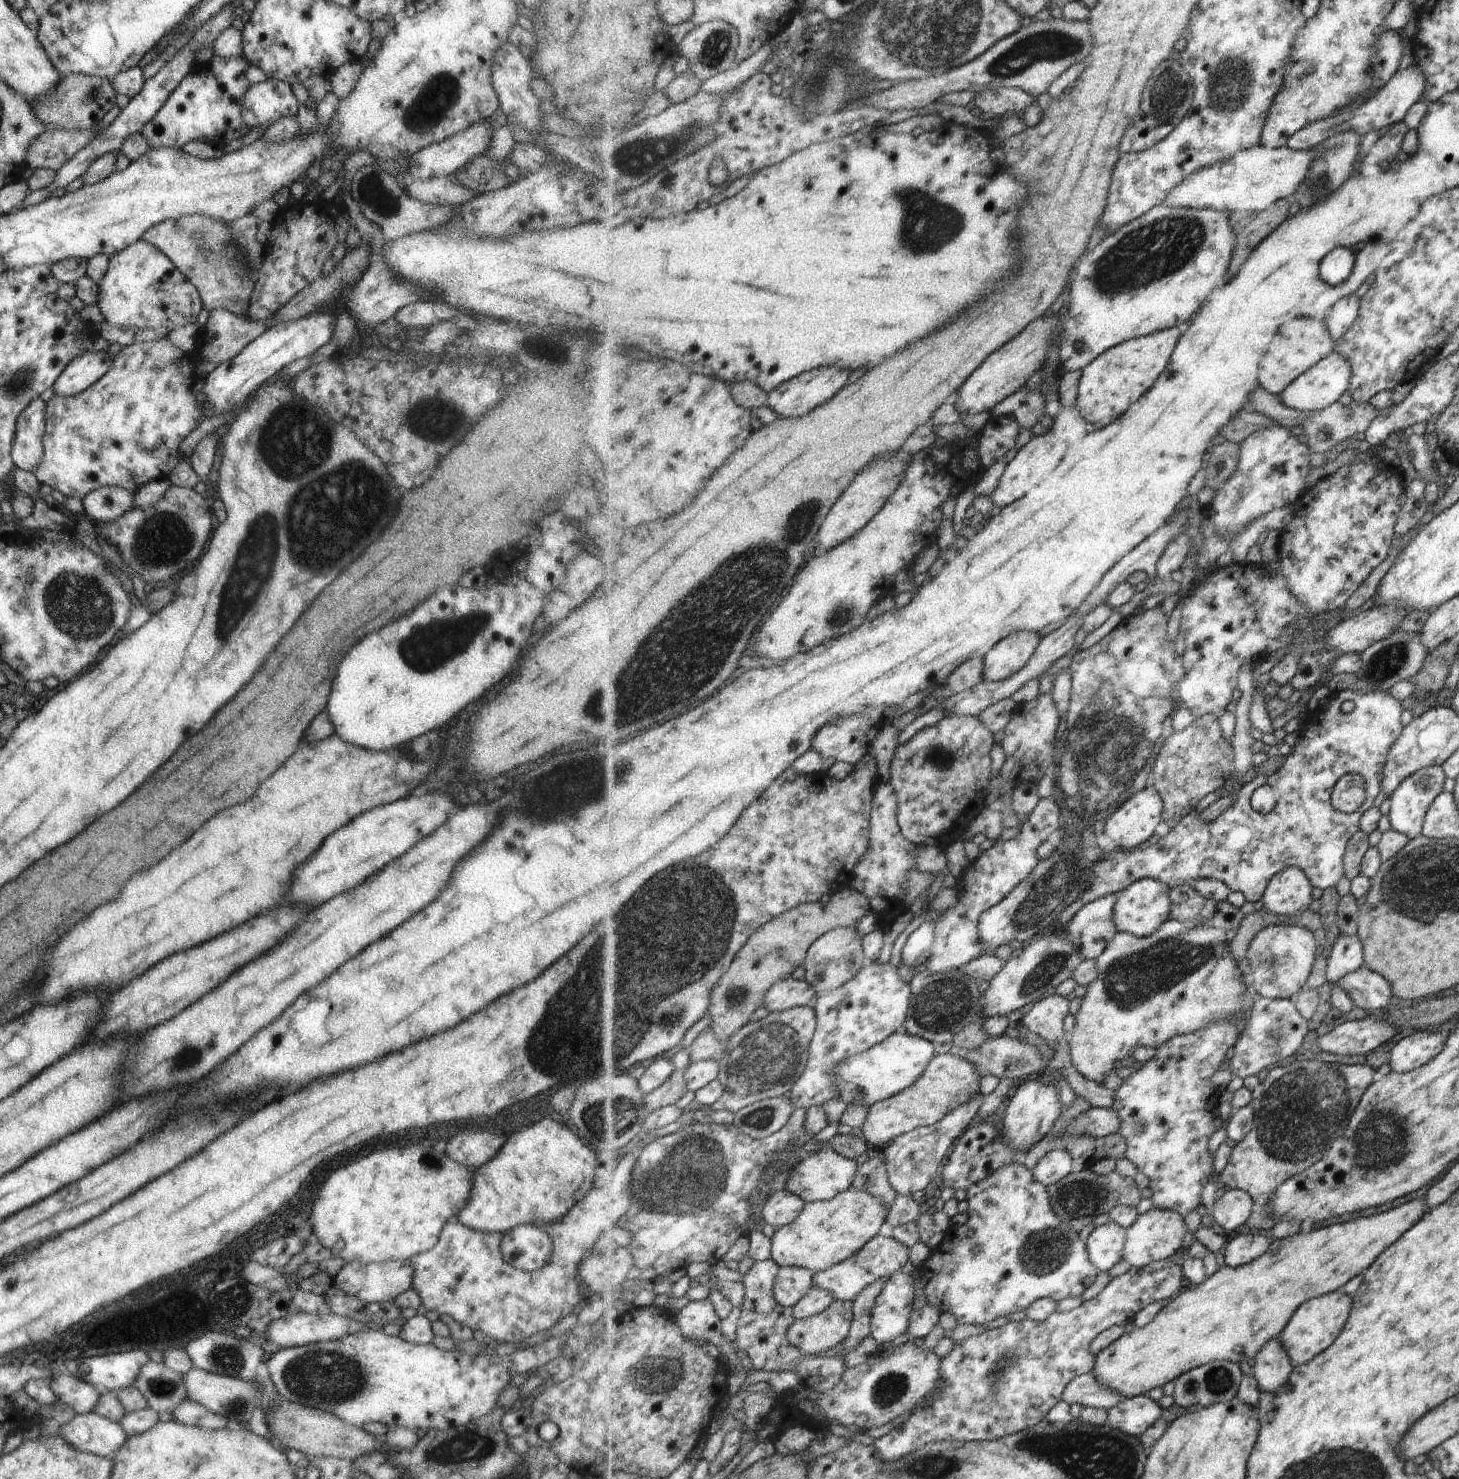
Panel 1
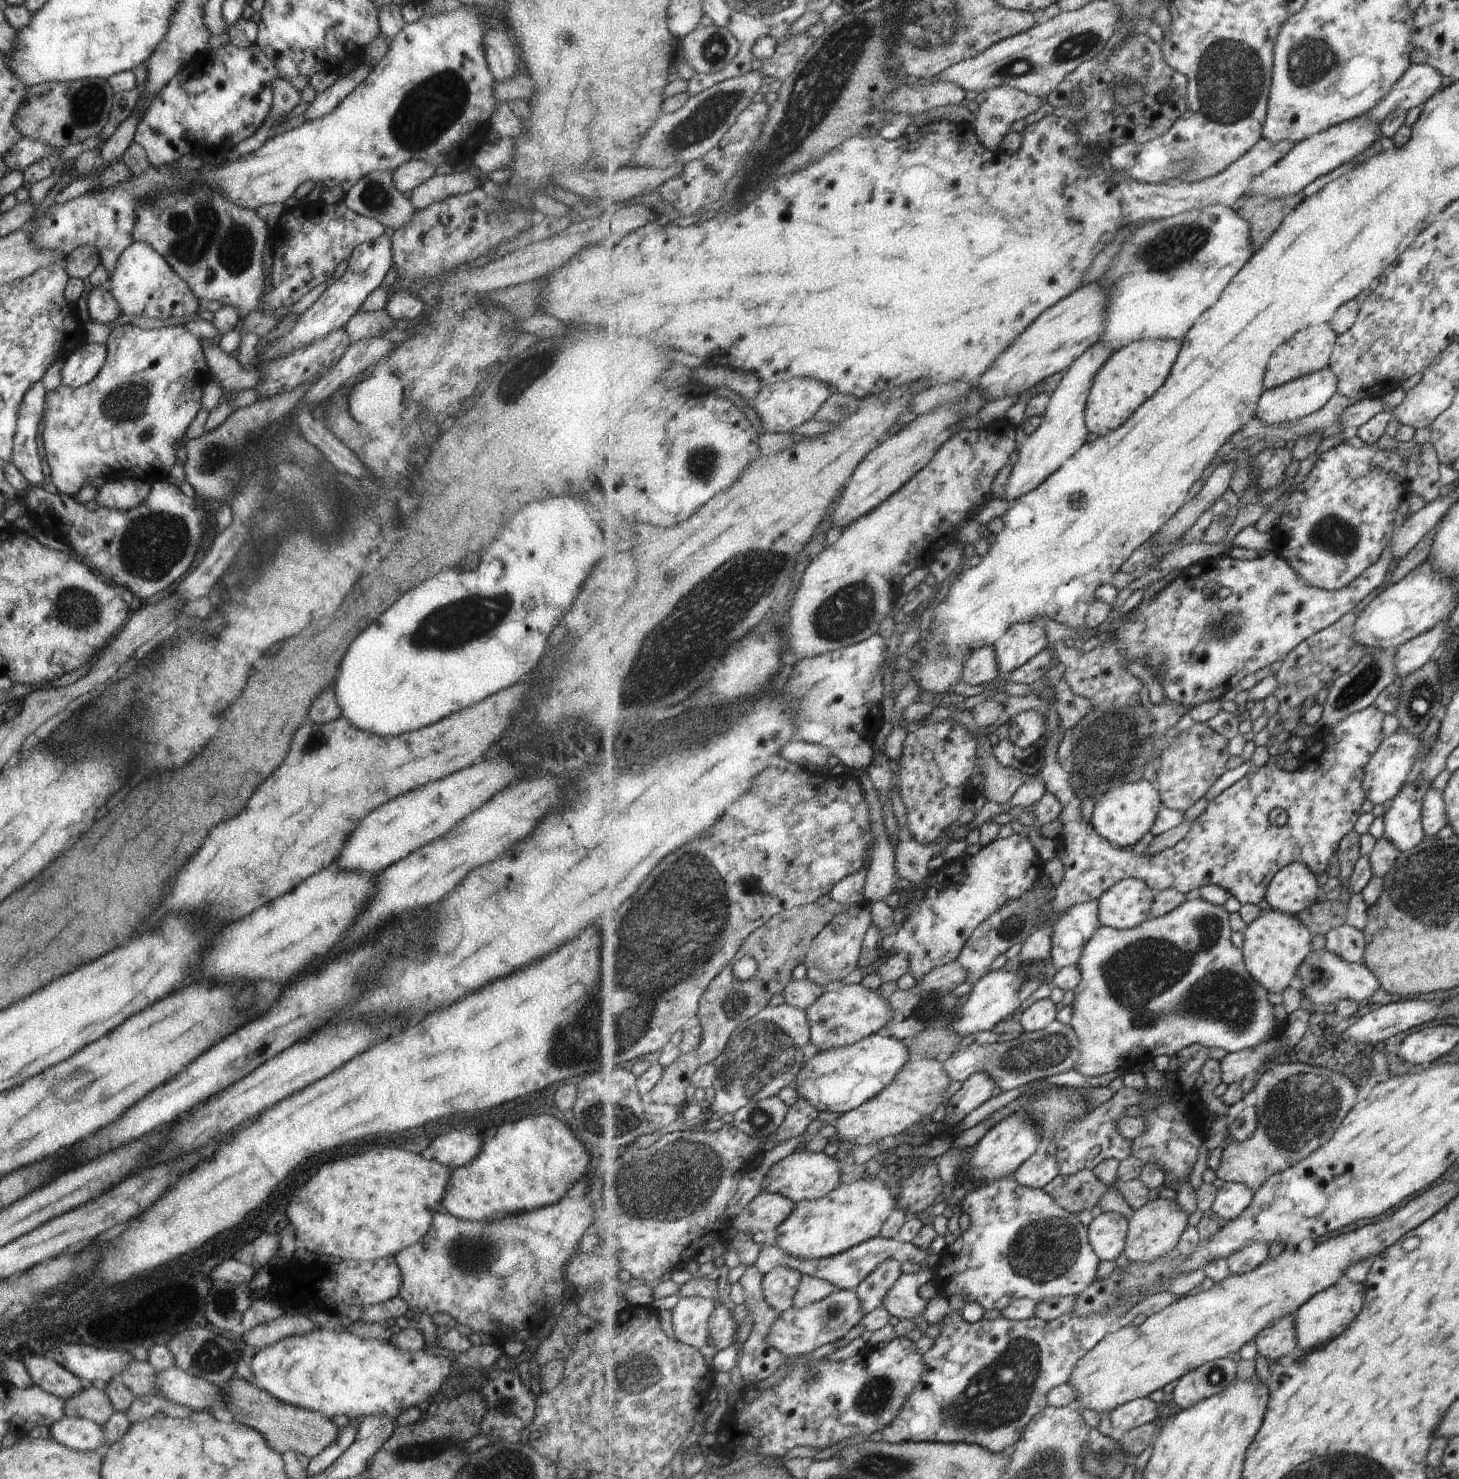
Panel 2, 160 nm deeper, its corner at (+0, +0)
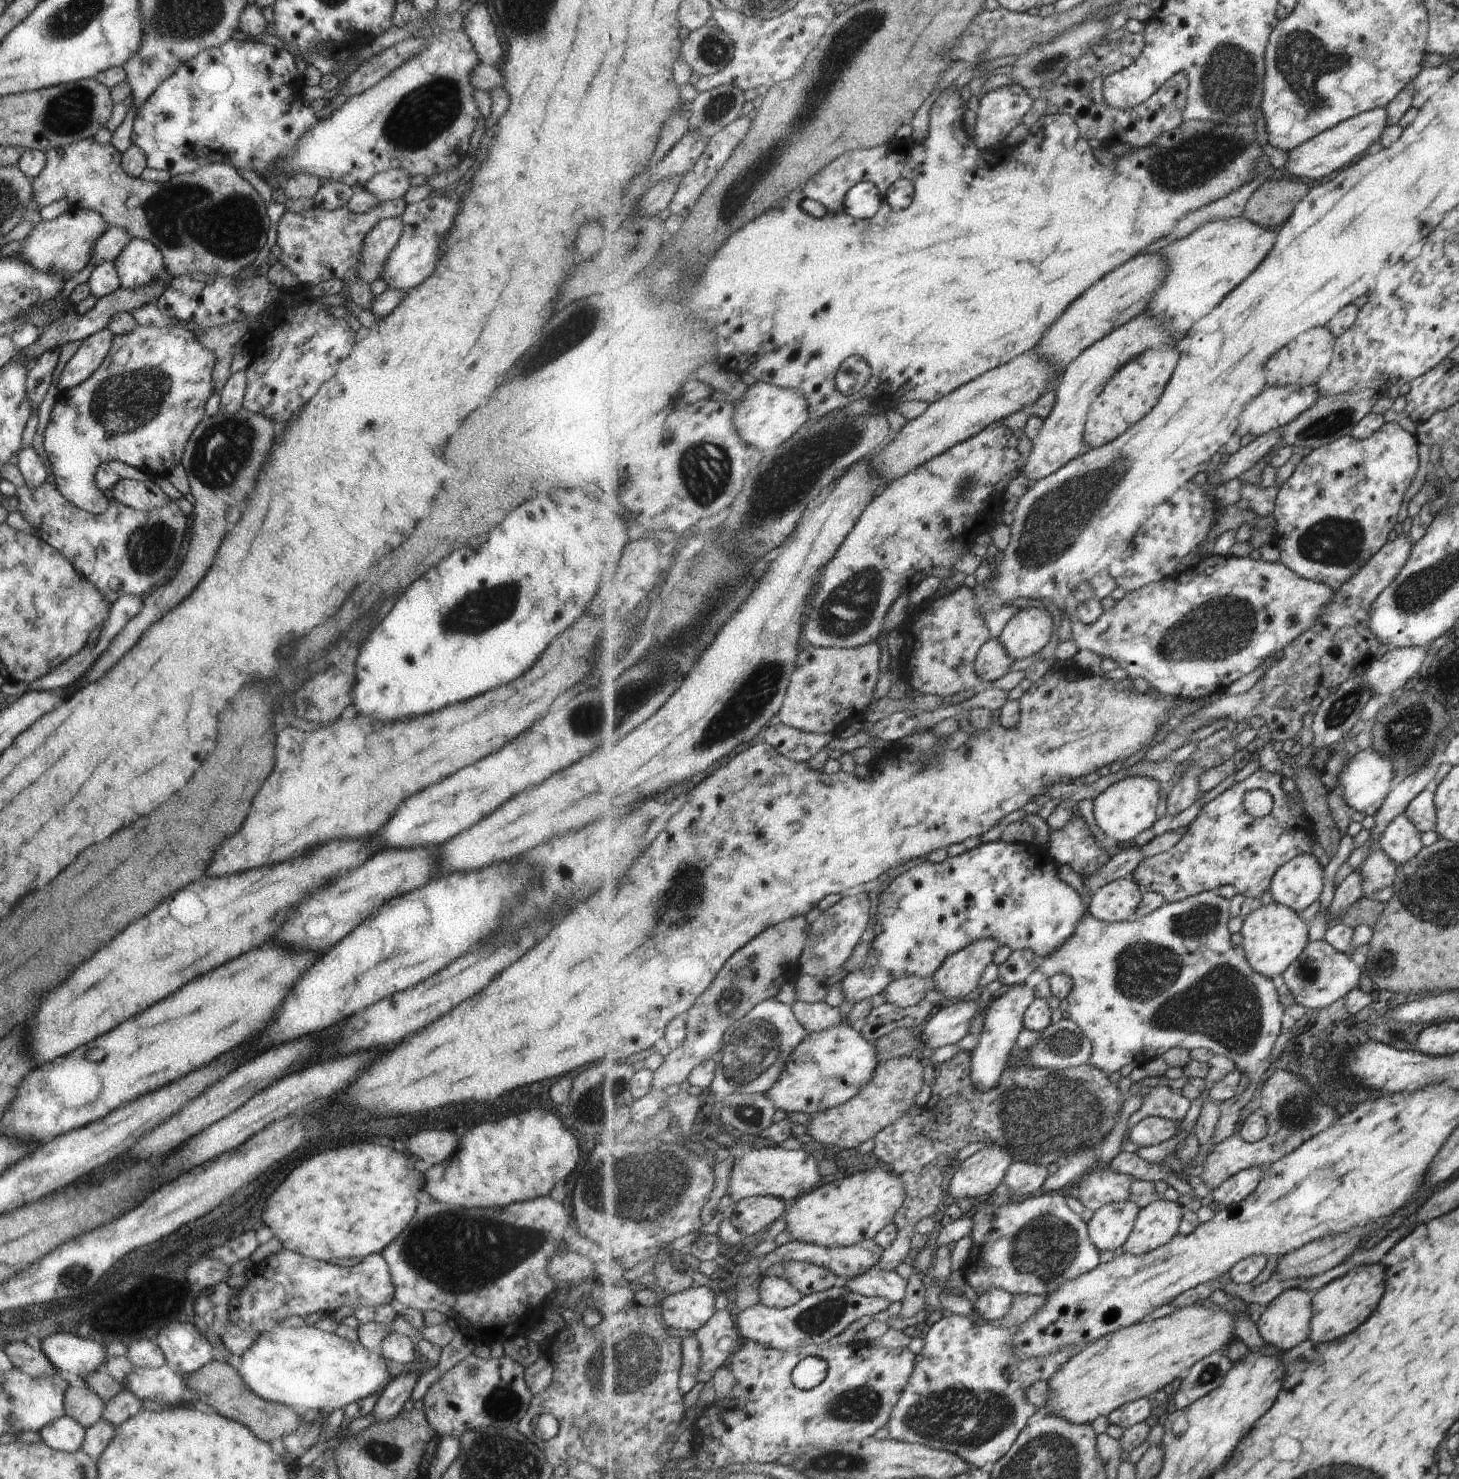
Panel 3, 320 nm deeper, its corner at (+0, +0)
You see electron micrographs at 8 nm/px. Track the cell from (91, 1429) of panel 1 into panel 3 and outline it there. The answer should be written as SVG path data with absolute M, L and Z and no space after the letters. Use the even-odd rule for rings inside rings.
M63 1414L44 1424L40 1438L49 1448L72 1453L81 1446L85 1429L69 1416Z

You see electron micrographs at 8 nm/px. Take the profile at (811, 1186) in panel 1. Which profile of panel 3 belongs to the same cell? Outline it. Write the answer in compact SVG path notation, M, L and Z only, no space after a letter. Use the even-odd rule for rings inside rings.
M748 1147L742 1157L734 1160L726 1192L735 1202L757 1195L793 1200L801 1192L809 1192L811 1188L819 1186L821 1172L818 1163L811 1153L802 1149L790 1151L780 1147Z

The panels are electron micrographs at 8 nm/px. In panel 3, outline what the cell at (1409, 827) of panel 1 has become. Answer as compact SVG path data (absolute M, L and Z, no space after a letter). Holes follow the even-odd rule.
M1401 813L1383 833L1380 846L1397 866L1405 865L1407 861L1415 858L1422 848L1419 833L1414 823Z

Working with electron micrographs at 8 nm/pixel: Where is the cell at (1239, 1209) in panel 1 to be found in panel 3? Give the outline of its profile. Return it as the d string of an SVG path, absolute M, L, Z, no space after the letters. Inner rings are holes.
M1254 1166L1233 1175L1212 1192L1214 1202L1221 1202L1225 1207L1245 1200L1261 1184L1265 1168L1265 1166Z

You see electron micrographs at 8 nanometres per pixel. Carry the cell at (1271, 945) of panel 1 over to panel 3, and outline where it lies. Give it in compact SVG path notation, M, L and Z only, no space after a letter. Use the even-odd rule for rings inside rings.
M1274 902L1259 907L1245 917L1239 931L1243 938L1241 946L1251 966L1259 974L1274 979L1283 974L1310 944L1308 926L1309 923L1301 920L1294 910Z

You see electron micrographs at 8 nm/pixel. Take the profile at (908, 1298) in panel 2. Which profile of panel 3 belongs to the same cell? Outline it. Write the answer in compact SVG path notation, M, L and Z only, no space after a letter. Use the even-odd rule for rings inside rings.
M879 1263L867 1272L845 1280L845 1287L857 1294L888 1298L891 1302L901 1302L905 1298L907 1284L907 1279L899 1276L894 1269L885 1270Z

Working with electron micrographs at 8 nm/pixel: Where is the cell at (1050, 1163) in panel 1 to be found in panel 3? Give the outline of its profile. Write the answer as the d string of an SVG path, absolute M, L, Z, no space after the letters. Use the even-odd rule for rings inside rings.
M1018 1162L1009 1167L1003 1182L1014 1191L1015 1198L1018 1195L1029 1198L1042 1192L1045 1181L1049 1177L1049 1168L1045 1165Z

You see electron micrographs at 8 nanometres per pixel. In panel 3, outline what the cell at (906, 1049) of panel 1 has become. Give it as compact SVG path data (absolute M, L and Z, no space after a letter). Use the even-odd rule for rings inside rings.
M837 1025L818 1033L810 1033L791 1053L778 1084L767 1091L766 1095L780 1113L805 1112L814 1115L842 1105L858 1095L870 1083L880 1064L874 1043L851 1025Z

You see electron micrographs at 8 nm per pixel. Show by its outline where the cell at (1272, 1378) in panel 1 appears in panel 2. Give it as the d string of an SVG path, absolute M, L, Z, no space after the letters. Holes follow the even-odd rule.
M1291 1313L1272 1322L1257 1335L1255 1343L1257 1352L1272 1361L1293 1354L1298 1348L1295 1314Z

